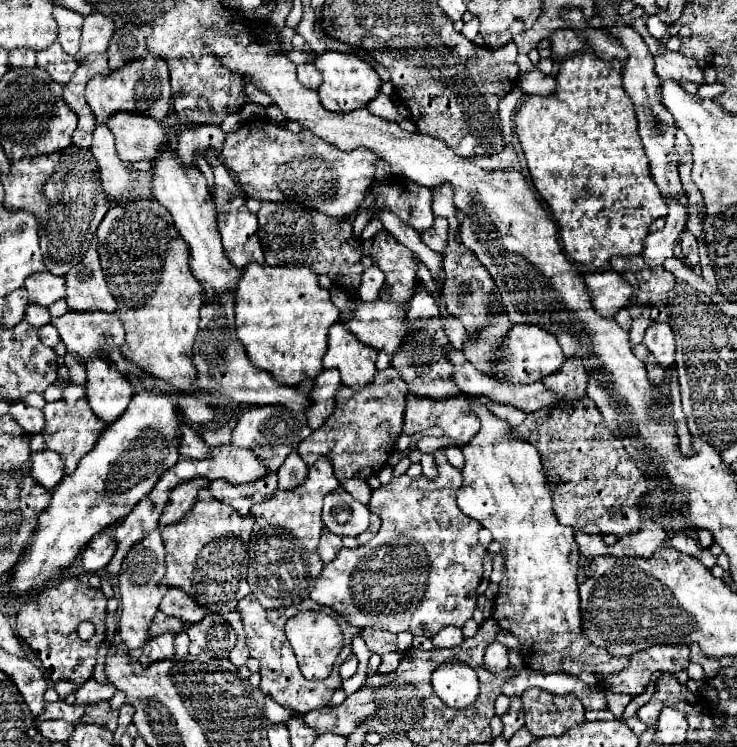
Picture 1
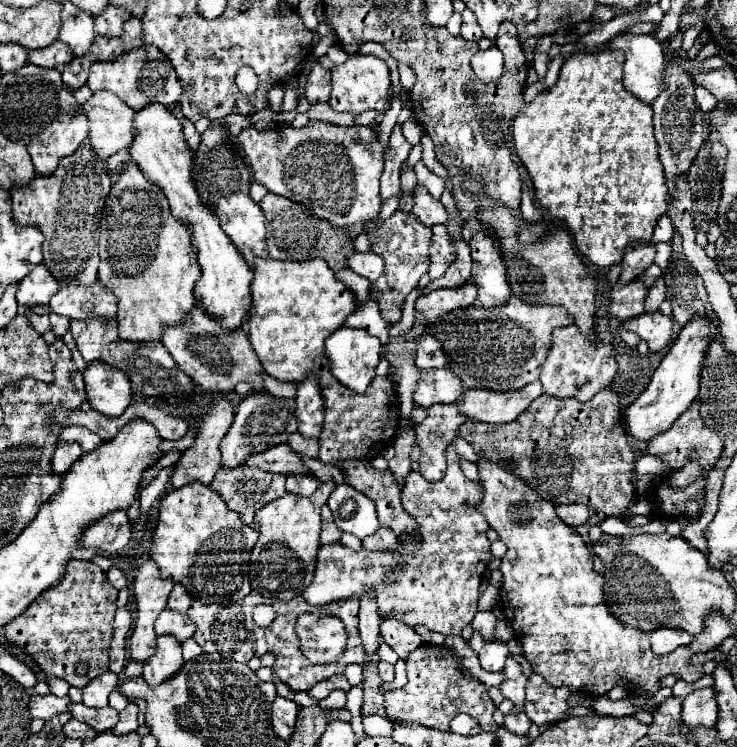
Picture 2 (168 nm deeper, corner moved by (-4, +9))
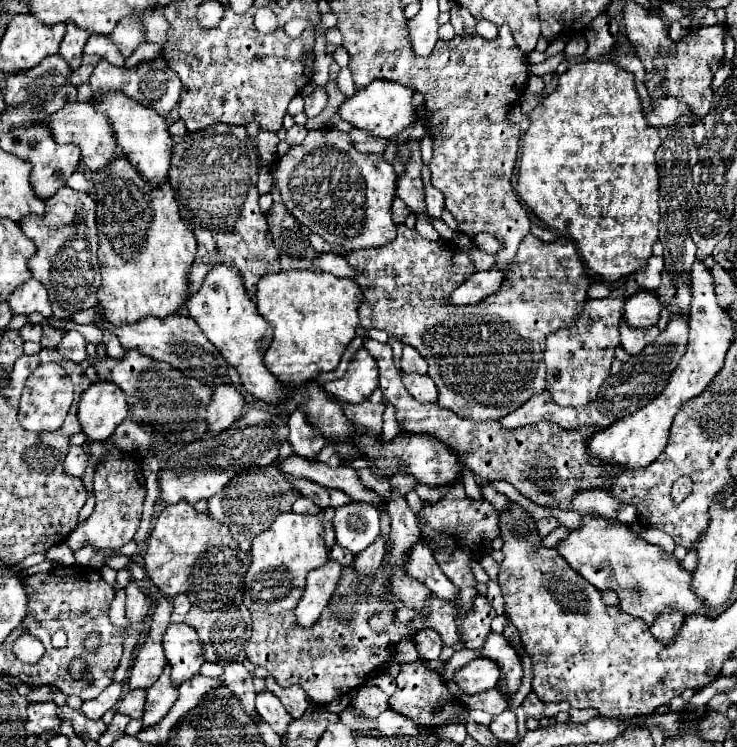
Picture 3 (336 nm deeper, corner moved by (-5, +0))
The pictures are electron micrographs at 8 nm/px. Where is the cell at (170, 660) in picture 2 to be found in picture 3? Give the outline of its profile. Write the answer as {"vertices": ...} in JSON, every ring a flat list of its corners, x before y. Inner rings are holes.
{"vertices":[[166,666,164,674,158,678,158,682,146,690,146,706,144,706,144,716,142,716,142,728,156,726,170,712,176,698,178,698,178,690,172,686,168,666]]}

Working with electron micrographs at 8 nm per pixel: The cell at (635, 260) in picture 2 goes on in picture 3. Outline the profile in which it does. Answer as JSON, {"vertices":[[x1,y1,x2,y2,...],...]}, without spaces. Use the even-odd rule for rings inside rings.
{"vertices":[[624,286,620,296,612,294,602,300,586,300,580,318,566,328,552,332,546,338,544,362,548,368,548,390,560,406,588,406,596,398,598,388,610,376,610,364,614,360,614,350,620,346,618,324,622,320,624,308]]}

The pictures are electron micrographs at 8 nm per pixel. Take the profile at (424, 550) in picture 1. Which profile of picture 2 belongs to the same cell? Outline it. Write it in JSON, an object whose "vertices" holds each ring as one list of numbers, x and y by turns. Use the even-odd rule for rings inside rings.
{"vertices":[[455,445,447,447,447,473,441,481,427,481,421,473,411,471,401,489,403,509,415,517,419,525,419,535,407,533,407,537,397,539,397,547,393,551,353,551,341,543,323,545,317,553,317,567,311,585,303,591,303,597,311,605,327,605,341,599,363,597,363,593,375,593,375,603,379,605,381,619,397,619,407,625,425,625,429,631,437,631,443,635,461,635,461,629,469,625,477,613,479,585,491,561,489,539,487,539,487,521,475,509,475,503,481,499,481,485,469,481,461,467]]}

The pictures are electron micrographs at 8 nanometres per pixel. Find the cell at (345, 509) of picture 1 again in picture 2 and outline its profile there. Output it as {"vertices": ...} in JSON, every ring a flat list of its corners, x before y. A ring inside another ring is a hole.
{"vertices":[[347,483,335,487,335,491,329,495,327,505,333,511,335,525,341,531,353,533,355,537,363,539,379,529,373,501]]}

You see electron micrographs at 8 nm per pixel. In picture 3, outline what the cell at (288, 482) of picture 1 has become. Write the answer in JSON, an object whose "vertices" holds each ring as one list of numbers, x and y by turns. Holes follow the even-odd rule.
{"vertices":[[298,498,296,502,294,502,294,506,292,506,292,512,296,512,296,514,318,514,320,512,320,508,310,500,310,498]]}

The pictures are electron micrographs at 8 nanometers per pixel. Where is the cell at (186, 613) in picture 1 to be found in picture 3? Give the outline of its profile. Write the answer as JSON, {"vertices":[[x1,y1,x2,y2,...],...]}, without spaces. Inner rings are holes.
{"vertices":[[178,594,178,596,172,600,172,606,174,606,174,612,176,612,176,614,186,616,192,604,188,602,188,596,186,596,186,594]]}

